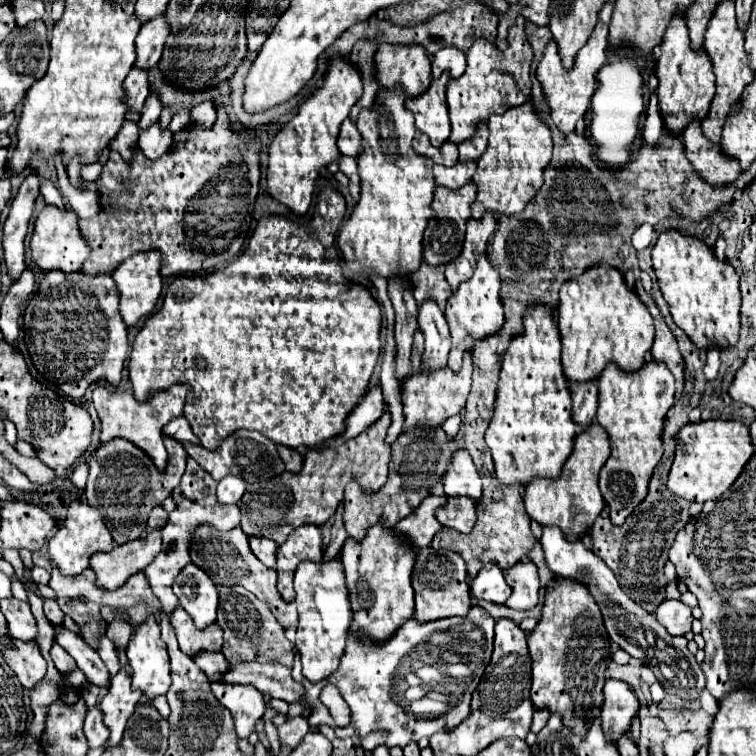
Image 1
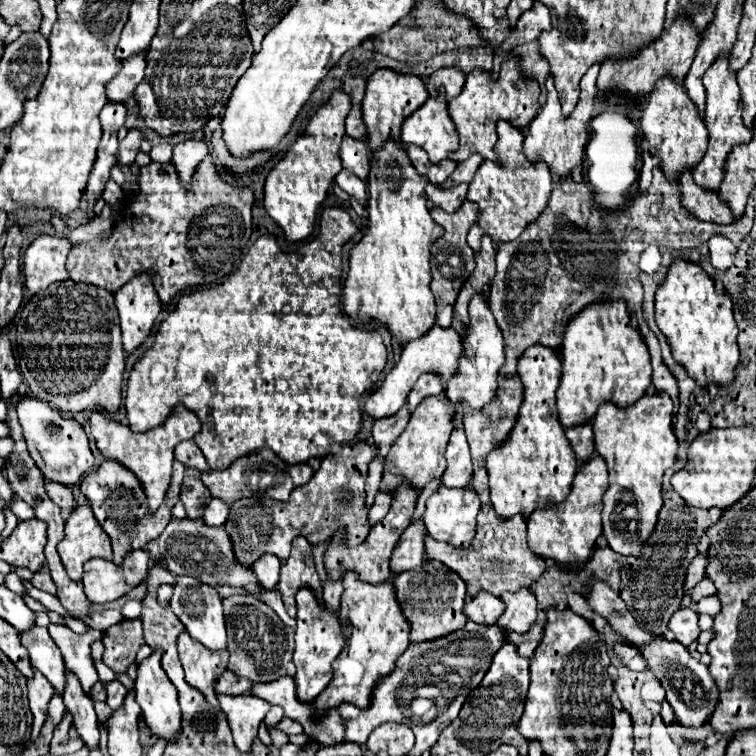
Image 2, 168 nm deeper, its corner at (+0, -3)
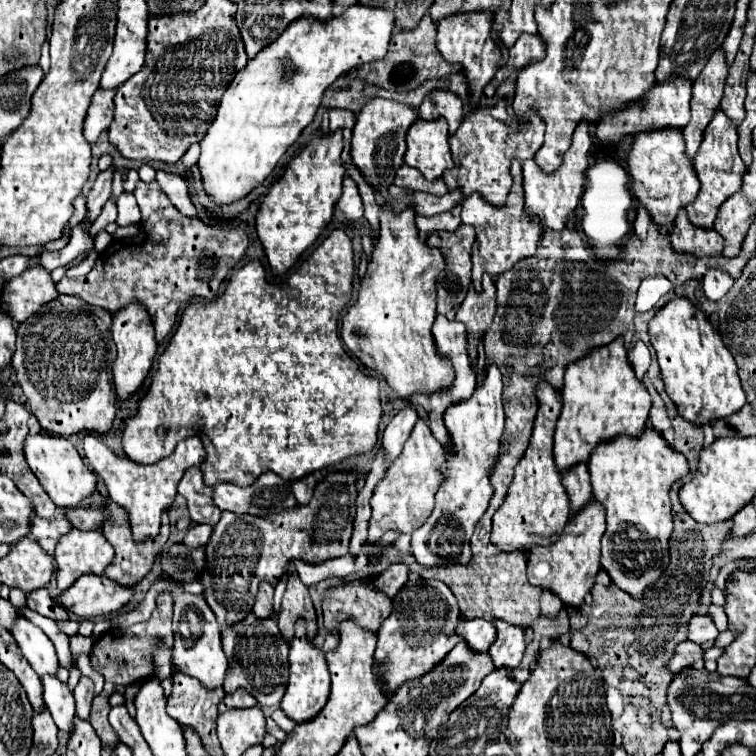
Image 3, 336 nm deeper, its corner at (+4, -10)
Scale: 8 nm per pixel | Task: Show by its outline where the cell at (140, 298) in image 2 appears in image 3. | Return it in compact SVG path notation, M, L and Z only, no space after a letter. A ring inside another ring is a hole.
M135 303L135 305L127 305L117 315L113 315L111 337L117 345L117 359L113 363L113 383L115 383L117 403L123 403L143 387L145 377L151 371L153 359L157 353L155 331L153 331L153 325L151 325L151 319L149 319L149 313L145 311L145 307Z

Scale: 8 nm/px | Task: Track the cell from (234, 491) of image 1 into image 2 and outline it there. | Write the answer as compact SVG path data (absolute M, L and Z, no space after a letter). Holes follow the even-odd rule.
M213 498L213 500L207 504L207 510L205 510L203 520L205 520L205 524L209 524L209 526L221 526L221 524L225 524L225 520L227 520L227 512L229 512L229 506L223 504L223 500L215 500L215 498Z

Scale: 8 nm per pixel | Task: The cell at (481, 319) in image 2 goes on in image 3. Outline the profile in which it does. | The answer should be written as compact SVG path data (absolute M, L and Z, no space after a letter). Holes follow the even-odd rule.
M487 367L485 377L481 379L475 393L463 401L455 403L445 411L445 427L449 431L451 453L449 459L441 467L443 483L435 495L435 509L431 517L413 531L411 537L411 553L417 555L419 563L425 567L445 565L445 563L461 563L467 565L471 561L469 539L475 531L477 521L489 507L491 499L491 467L495 467L495 459L499 459L501 433L503 433L503 403L501 403L501 373L499 369ZM443 549L445 551L443 551ZM429 557L439 559L439 563L431 563Z

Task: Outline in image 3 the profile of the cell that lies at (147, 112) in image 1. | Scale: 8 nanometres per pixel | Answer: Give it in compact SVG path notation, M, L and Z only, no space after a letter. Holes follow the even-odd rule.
M109 167L109 169L103 171L103 173L99 173L99 177L97 177L97 181L95 181L95 185L93 185L93 189L91 189L89 195L87 195L87 217L85 217L85 219L87 219L89 225L99 217L99 213L101 213L105 201L107 201L109 195L111 195L113 173L115 173L113 167Z

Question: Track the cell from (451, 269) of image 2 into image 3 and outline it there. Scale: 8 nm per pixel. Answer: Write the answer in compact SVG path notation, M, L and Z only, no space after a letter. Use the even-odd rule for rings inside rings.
M459 225L459 229L453 233L431 235L427 243L441 251L447 265L447 269L441 273L439 283L437 283L437 311L443 313L447 319L455 319L455 313L459 305L463 303L465 293L471 285L471 247L475 243L475 229L471 225Z

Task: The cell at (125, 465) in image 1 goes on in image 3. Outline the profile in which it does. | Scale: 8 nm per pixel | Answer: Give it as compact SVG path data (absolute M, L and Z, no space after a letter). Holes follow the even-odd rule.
M109 501L109 505L105 507L105 511L111 513L111 523L109 523L109 521L105 523L103 535L107 537L107 541L109 541L109 543L113 545L113 549L115 549L115 557L113 557L111 565L105 567L105 575L107 575L109 579L117 581L117 583L123 585L123 587L135 587L135 585L139 585L139 581L151 571L151 567L153 567L153 563L155 563L155 557L159 555L161 547L165 545L165 541L167 541L167 537L169 537L169 517L163 515L161 533L159 533L157 539L147 539L147 541L143 541L143 543L135 543L135 541L133 541L133 535L131 535L131 527L129 527L129 523L127 523L127 513L125 513L121 507L117 507L115 503L111 503L111 501Z

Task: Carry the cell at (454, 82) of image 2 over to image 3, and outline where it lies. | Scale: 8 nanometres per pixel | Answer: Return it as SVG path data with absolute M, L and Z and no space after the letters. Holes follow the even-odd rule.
M433 91L425 97L423 105L419 107L421 119L445 119L449 125L449 135L453 135L459 129L459 123L463 123L463 103L457 95L447 91Z

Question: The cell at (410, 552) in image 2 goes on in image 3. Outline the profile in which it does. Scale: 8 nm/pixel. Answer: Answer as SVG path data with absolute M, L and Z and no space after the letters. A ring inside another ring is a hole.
M395 563L383 575L379 575L375 579L375 587L379 587L379 591L383 591L389 599L393 599L397 595L399 587L403 587L407 583L407 575L409 575L407 565Z

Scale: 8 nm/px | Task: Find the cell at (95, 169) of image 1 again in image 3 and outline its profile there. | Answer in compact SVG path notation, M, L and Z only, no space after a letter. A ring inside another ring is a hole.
M107 201L107 203L105 203L105 207L103 207L103 211L101 211L101 215L95 219L93 227L90 228L92 238L94 238L99 231L103 231L103 229L105 229L105 225L113 223L115 219L117 219L117 207L115 207L115 203L113 203L113 201Z

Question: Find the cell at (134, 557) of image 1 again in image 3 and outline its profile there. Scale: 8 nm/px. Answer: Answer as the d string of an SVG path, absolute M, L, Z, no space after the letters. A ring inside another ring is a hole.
M83 575L55 603L75 613L79 619L93 619L119 611L133 597L133 589L121 587L105 575Z

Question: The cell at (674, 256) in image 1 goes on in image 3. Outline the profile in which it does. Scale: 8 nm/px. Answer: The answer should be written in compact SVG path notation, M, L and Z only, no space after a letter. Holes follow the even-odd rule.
M683 297L673 299L649 321L649 339L657 351L665 391L679 415L689 419L691 425L711 425L743 407L745 391L739 383L735 359L701 309L695 309Z

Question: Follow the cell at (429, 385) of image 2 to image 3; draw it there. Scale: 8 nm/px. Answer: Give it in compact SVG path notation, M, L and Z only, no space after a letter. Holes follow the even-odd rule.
M405 407L403 411L399 411L387 425L385 433L383 433L383 451L385 451L385 463L387 467L399 457L399 453L403 451L403 443L409 439L411 429L417 421L417 413L411 407Z

